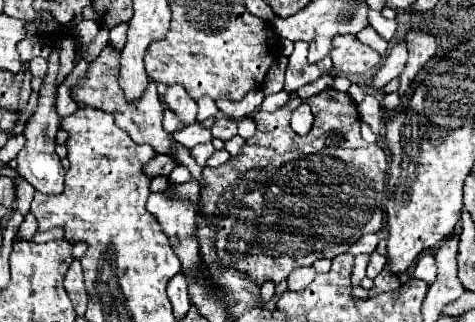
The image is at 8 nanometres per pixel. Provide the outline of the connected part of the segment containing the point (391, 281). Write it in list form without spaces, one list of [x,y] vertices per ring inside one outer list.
[[[388,264],[384,266],[384,270],[374,278],[374,286],[370,288],[370,296],[376,296],[376,294],[382,294],[382,292],[392,292],[400,288],[400,280],[398,276],[394,276],[394,272],[388,270]]]

